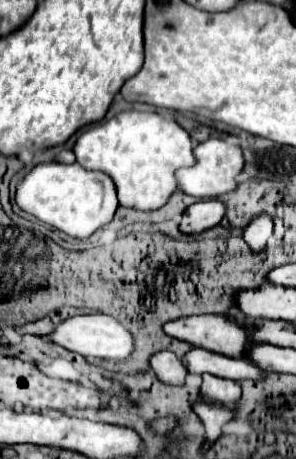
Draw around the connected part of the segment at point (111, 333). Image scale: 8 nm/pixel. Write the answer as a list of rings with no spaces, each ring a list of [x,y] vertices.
[[[97,313],[97,315],[77,315],[77,317],[65,319],[59,325],[55,325],[49,339],[53,343],[73,351],[73,353],[83,355],[83,357],[91,355],[91,357],[99,357],[99,359],[125,361],[135,351],[135,339],[133,339],[131,331],[125,329],[117,319],[113,319],[109,315],[101,315],[101,313]]]

